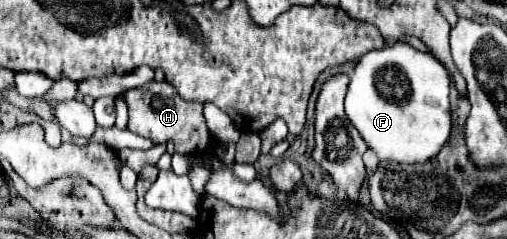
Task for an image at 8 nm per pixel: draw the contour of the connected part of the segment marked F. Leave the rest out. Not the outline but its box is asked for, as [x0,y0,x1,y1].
[346,42,452,164]

